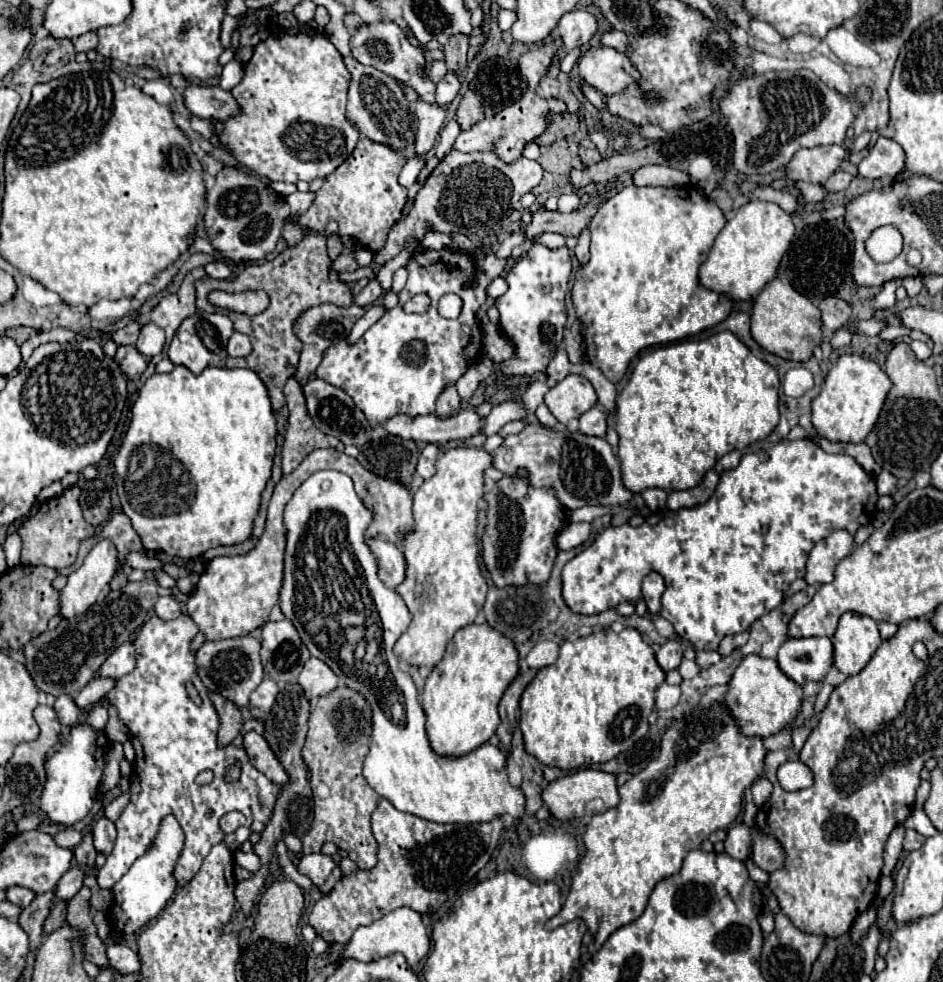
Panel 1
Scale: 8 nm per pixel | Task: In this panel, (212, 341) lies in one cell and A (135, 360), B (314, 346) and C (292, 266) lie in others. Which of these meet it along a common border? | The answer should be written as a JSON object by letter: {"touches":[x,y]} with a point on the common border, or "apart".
{"A":"apart","B":"apart","C":{"touches":[223,313]}}

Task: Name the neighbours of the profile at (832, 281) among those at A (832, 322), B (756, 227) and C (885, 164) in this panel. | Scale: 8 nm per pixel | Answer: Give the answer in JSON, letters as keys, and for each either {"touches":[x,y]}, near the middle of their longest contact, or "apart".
{"A":{"touches":[838,298]},"B":{"touches":[790,245]},"C":"apart"}

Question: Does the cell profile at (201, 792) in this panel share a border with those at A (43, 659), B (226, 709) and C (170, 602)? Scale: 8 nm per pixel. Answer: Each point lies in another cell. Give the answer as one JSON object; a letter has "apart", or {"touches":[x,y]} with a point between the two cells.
{"A":{"touches":[137,630]},"B":{"touches":[219,721]},"C":{"touches":[169,619]}}

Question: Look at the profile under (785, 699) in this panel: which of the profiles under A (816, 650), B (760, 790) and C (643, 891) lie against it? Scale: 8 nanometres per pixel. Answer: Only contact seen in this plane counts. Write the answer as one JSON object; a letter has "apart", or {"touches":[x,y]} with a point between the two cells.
{"A":{"touches":[786,674]},"B":"apart","C":{"touches":[738,722]}}

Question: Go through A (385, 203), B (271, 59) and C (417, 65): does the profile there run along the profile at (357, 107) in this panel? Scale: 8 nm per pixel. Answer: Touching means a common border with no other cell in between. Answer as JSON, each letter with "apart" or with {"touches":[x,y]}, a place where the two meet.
{"A":{"touches":[382,143]},"B":{"touches":[347,99]},"C":{"touches":[377,69]}}

